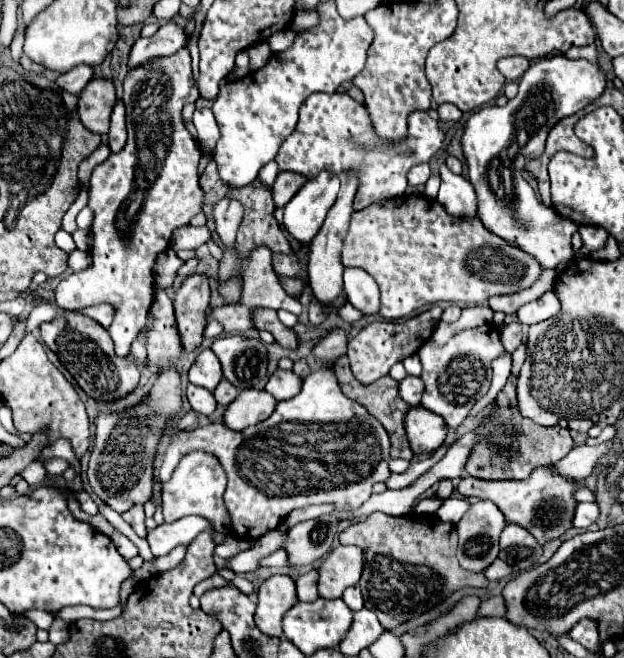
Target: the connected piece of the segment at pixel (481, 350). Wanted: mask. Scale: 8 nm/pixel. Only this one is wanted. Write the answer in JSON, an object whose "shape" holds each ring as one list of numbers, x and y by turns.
{"shape":[[494,325,460,331,444,347,436,347,432,341,426,341,418,351,422,361,420,379,426,385,422,395,422,407,440,415,448,427,458,427,468,417,474,401,480,399,490,387,492,375,488,365,504,353,506,349,500,341,500,331]]}

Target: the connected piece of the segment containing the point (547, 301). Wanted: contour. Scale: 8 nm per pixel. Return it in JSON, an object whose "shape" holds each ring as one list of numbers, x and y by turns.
{"shape":[[550,289,542,297,538,297,536,301,530,301,530,303,522,305,518,309,518,319,524,325,534,325,534,323,546,321,546,319,550,319,558,313,560,313,560,299,558,299,556,291]]}

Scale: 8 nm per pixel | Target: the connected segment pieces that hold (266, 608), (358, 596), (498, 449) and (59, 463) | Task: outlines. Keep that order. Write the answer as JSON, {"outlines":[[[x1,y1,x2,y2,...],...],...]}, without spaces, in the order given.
{"outlines":[[[274,575,258,589,256,627,270,635,282,637,282,617,298,601,294,579,288,575]],[[354,585,354,587,346,589,346,591,344,591,344,595,342,595,342,599,348,603,348,607,350,607,352,611,358,611,358,609,362,609,362,607,364,607,362,593,358,591,358,585]],[[520,345,512,353,512,373,508,377,508,383,504,385,504,389,498,393,498,397,494,401,500,407,500,411,494,417,490,417,492,413,480,417,480,423,476,427,480,445,474,449,474,455,466,463,468,475,472,475,476,479,488,479,488,481,526,479,532,473,534,467,558,463,560,459,564,459,574,449,574,439,572,439,568,429,564,429,560,425,540,427,534,421,518,415,518,409,516,409,516,379,518,379,522,363,526,359,526,351,528,351,528,347]],[[38,457,40,461,44,461,44,465,46,465,46,471,50,473,50,475,62,475,66,469,68,469,68,463,64,461,64,459,46,459,46,457]]]}

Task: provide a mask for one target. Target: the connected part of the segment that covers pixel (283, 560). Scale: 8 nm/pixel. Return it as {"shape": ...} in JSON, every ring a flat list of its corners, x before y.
{"shape":[[284,549,272,553,270,557,266,557,266,559,262,561,262,565,266,565,266,567,284,567,286,563,288,563,288,553,286,553]]}

